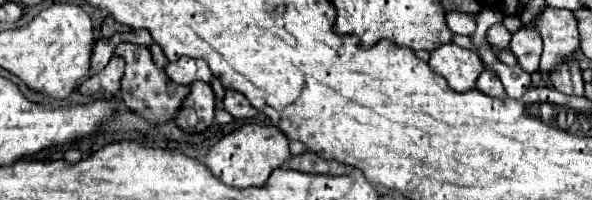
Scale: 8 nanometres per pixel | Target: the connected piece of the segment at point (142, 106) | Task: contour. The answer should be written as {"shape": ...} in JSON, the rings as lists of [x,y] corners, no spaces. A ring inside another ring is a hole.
{"shape":[[[118,43],[114,53],[126,61],[122,91],[120,91],[124,105],[132,113],[140,115],[142,119],[146,119],[152,125],[162,125],[170,119],[176,119],[176,113],[180,111],[190,89],[182,87],[182,85],[174,85],[174,81],[170,81],[170,77],[166,77],[166,71],[154,65],[148,47],[134,45],[134,43]]]}

